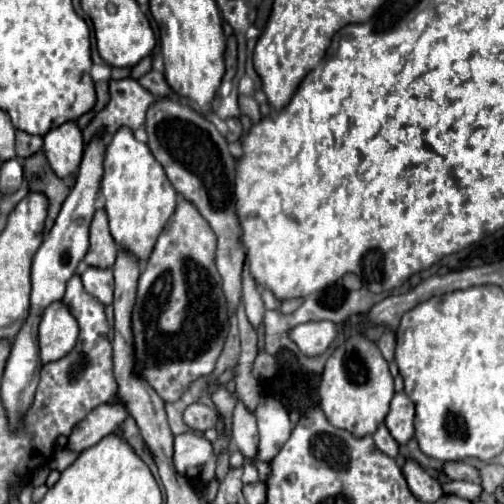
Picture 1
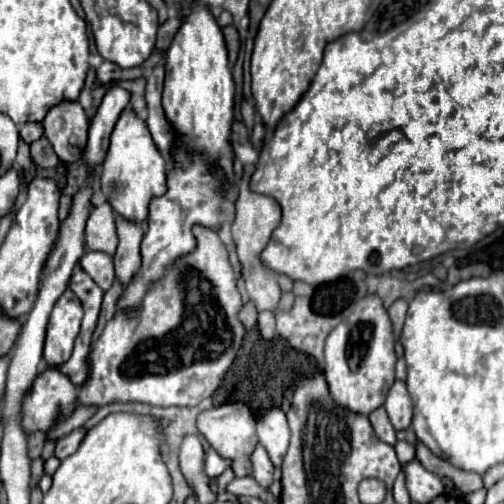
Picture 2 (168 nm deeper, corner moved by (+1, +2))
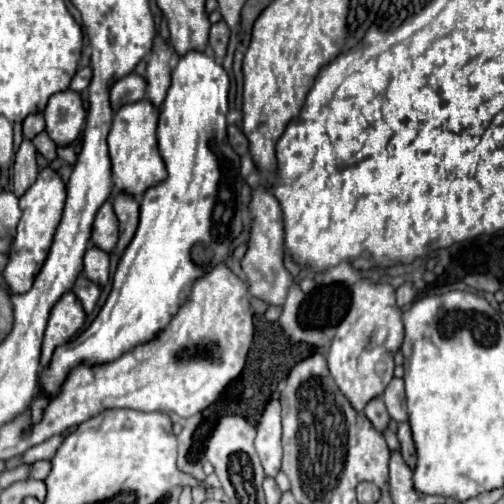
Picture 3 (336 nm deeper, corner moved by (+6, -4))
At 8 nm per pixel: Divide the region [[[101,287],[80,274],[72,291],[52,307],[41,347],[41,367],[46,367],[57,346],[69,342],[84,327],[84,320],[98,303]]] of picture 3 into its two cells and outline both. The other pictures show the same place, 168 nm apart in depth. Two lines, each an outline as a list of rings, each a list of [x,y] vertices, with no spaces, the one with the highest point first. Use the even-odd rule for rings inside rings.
[[[80,274],[72,288],[76,293],[76,297],[82,302],[85,314],[89,315],[98,303],[101,296],[101,287],[91,282],[84,274]]]
[[[74,291],[65,292],[64,295],[56,302],[52,307],[48,323],[46,325],[46,331],[44,331],[43,342],[41,347],[41,367],[46,367],[49,364],[49,360],[52,359],[52,354],[57,346],[69,342],[77,333],[79,333],[84,327],[84,320],[86,320],[87,314],[85,314],[82,302],[76,297]]]

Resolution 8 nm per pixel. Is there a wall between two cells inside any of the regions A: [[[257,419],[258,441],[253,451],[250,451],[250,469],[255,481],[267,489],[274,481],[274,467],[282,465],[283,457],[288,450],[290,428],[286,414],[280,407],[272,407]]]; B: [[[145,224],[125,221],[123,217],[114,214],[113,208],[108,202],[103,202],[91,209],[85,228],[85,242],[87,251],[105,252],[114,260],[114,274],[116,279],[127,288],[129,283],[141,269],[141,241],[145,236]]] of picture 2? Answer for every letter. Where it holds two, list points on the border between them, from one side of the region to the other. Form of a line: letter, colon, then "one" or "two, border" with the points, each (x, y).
A: two, border (258, 440), (268, 453), (268, 457), (274, 466)
B: two, border (117, 216), (115, 218), (117, 244), (112, 257)

